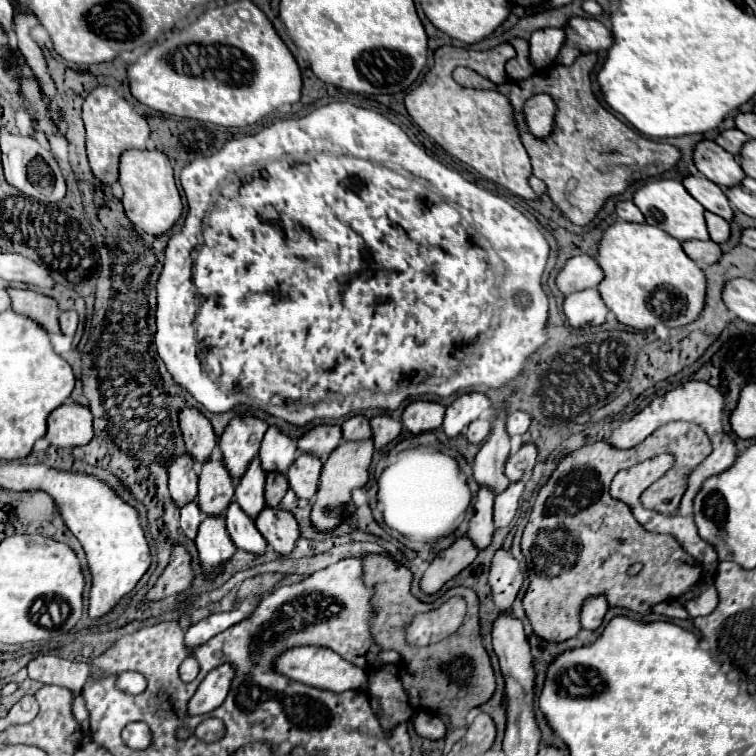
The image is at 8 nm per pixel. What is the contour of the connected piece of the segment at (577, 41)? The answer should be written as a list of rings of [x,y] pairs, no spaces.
[[[571,17],[563,27],[563,33],[565,41],[557,61],[565,65],[571,65],[579,53],[605,51],[607,45],[611,45],[611,33],[607,33],[607,27],[589,17]]]

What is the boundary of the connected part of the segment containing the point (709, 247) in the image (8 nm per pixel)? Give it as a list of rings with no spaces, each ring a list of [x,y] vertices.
[[[691,239],[691,241],[683,241],[681,247],[687,253],[687,257],[691,257],[699,267],[703,265],[703,269],[709,267],[709,265],[713,265],[721,257],[721,249],[713,241],[697,241],[697,239]]]

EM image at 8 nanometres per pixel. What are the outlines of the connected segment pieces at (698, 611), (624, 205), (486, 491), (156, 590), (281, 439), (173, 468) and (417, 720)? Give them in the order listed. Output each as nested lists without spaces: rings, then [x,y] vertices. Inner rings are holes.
[[[699,581],[687,593],[679,595],[677,601],[687,609],[689,619],[705,617],[717,607],[717,589],[709,581]]]
[[[617,201],[615,203],[615,215],[623,221],[635,221],[635,223],[643,223],[643,213],[639,213],[639,209],[635,209],[635,205],[631,205],[631,201]]]
[[[479,485],[477,499],[473,505],[475,515],[469,519],[469,537],[475,541],[477,549],[483,549],[491,543],[493,525],[493,497],[495,493],[487,485]]]
[[[173,543],[167,567],[157,577],[155,585],[147,591],[147,601],[161,601],[167,597],[175,597],[185,593],[193,583],[193,569],[191,569],[191,555],[183,545]]]
[[[271,425],[261,441],[261,449],[259,449],[259,459],[263,465],[263,471],[277,471],[287,475],[289,465],[295,461],[297,457],[297,443],[295,439],[287,437],[279,427]]]
[[[189,453],[179,455],[167,465],[169,475],[169,493],[173,501],[181,507],[187,501],[195,501],[197,497],[197,473],[195,473],[195,461]]]
[[[419,711],[417,715],[413,715],[411,723],[415,727],[415,733],[421,735],[421,737],[441,739],[445,735],[445,723],[437,715],[433,715],[433,713]]]

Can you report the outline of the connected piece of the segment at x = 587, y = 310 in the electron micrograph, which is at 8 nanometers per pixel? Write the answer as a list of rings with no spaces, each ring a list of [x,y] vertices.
[[[587,289],[587,291],[577,291],[565,297],[563,305],[561,305],[565,323],[571,329],[591,329],[597,327],[605,321],[607,317],[607,307],[603,305],[603,301],[599,301],[599,293],[595,293],[595,289]]]

